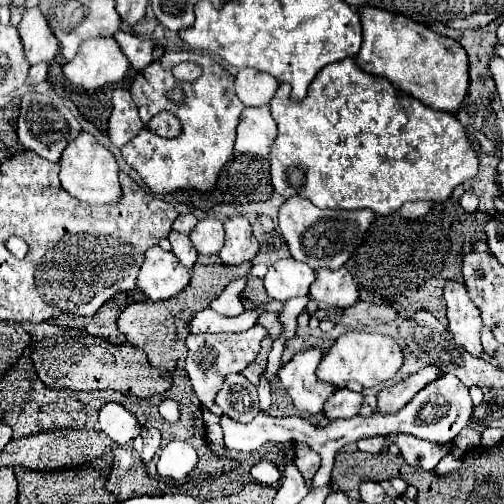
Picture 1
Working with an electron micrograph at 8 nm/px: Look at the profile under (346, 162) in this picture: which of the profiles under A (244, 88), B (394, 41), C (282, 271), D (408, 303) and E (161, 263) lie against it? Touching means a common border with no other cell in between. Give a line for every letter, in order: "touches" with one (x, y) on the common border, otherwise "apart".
A: touches (273, 94)
B: touches (401, 89)
C: apart
D: touches (386, 215)
E: apart

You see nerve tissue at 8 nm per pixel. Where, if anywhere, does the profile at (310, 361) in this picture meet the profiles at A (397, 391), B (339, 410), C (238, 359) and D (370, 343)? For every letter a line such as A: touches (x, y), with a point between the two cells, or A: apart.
A: apart
B: touches (327, 400)
C: apart
D: touches (318, 377)

